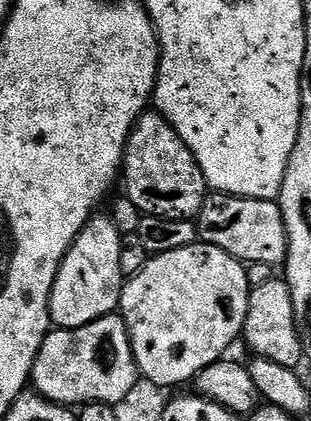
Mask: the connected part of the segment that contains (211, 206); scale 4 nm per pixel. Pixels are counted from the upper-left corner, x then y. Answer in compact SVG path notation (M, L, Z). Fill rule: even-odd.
M207 194L196 216L199 240L211 243L243 265L259 263L278 269L286 262L288 233L282 211L273 199L253 199L235 195Z

